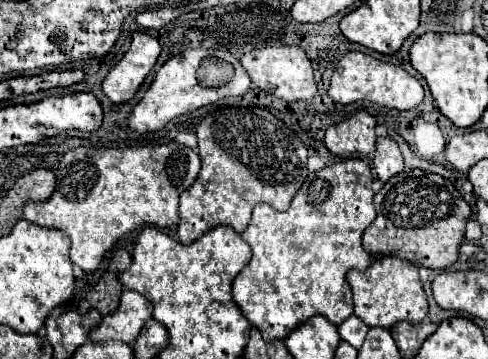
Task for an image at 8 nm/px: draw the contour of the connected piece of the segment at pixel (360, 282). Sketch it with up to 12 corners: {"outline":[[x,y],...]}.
{"outline":[[393,255],[349,271],[367,327],[421,323],[429,311],[417,267]]}

